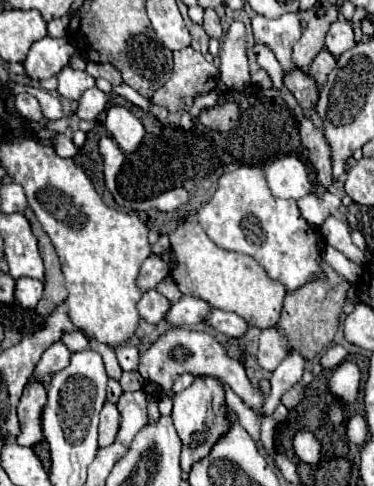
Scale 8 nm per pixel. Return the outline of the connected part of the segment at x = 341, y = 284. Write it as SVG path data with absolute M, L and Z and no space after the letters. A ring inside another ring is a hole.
M322 259L320 265L326 271L326 279L310 281L310 285L304 285L302 289L288 293L284 299L280 321L276 323L276 329L280 329L288 339L288 351L298 351L306 361L320 355L334 339L338 317L342 313L346 291L350 287L350 283L344 277L340 277L332 267L328 267Z

